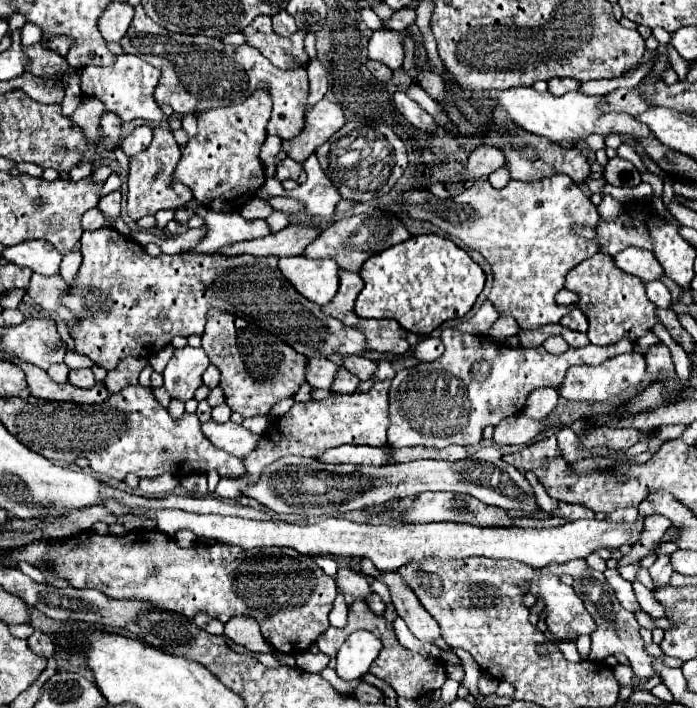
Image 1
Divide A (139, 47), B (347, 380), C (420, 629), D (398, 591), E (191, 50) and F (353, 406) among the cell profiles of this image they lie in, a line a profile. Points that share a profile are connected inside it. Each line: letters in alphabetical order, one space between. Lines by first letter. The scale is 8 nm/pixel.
A E
B
C D
F

